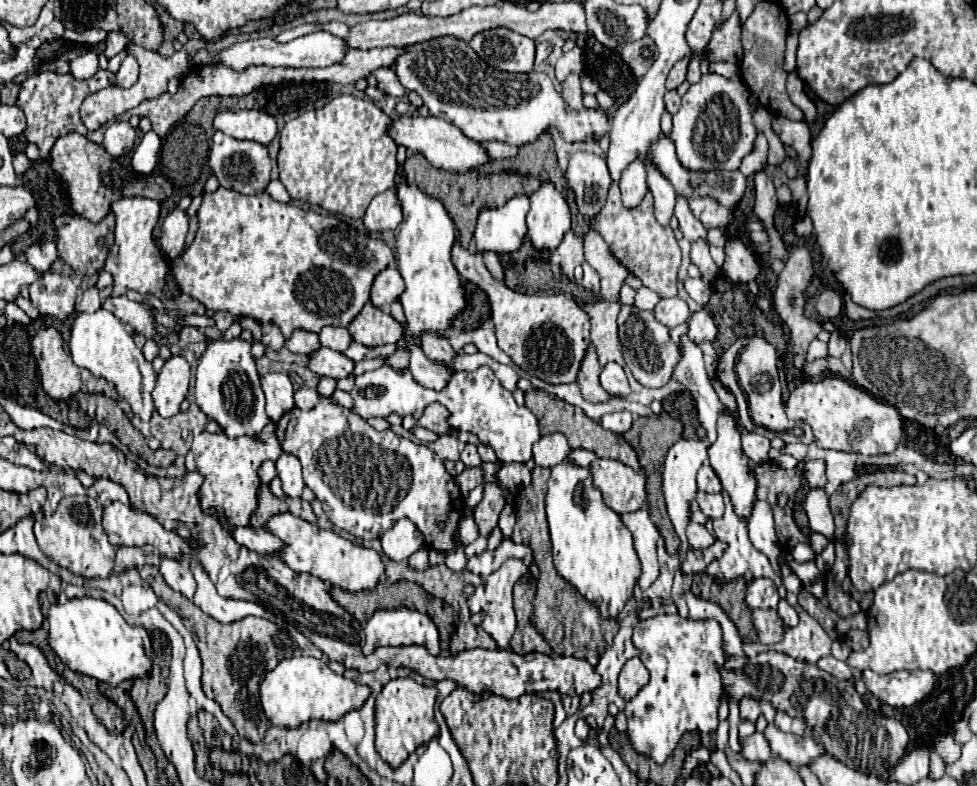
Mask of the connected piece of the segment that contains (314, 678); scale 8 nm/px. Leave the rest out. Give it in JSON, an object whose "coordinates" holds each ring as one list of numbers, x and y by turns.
{"coordinates":[[291,657,283,659,261,683,261,705,265,709,267,719,275,727,299,727,305,721,321,719,321,721,339,721,345,713,359,709,371,689,367,685,345,679,343,675,335,675,325,659,315,657]]}

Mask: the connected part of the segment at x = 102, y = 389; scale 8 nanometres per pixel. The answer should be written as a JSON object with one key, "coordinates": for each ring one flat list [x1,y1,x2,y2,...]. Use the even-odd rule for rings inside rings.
{"coordinates":[[47,327,47,329,41,329,33,341,31,341,31,349,33,349,33,355,35,355,35,361,37,361,37,367,39,367,39,373,41,373,41,383,43,383,43,389,45,393,55,399,55,401,67,401,69,397,73,397,75,393,79,391,87,391,87,393,103,393,103,395,111,395,113,387,105,381,105,379,97,379,93,377,89,371,83,371,79,369,69,353,63,349,63,339,61,339,61,333,55,329,55,327]]}

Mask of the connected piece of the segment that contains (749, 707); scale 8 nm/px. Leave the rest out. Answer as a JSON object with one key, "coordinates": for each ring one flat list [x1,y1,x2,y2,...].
{"coordinates":[[743,697,739,701,739,709,741,709,741,719,747,719,747,721,757,721,757,717,761,715,761,709,759,709,759,701,751,699,751,697]]}

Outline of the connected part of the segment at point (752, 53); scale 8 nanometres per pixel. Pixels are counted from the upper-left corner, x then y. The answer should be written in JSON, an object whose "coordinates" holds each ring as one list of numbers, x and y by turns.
{"coordinates":[[761,1,755,5,751,17,743,25,743,61,741,75,751,93,757,95,759,103,771,113,779,113,791,121,803,121,803,111,791,103,785,93,787,73,783,69,785,61,785,37,787,37,787,15,781,5,771,1]]}

